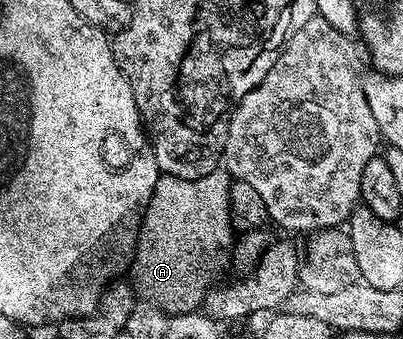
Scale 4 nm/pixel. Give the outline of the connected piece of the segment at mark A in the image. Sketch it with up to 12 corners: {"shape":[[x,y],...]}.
{"shape":[[229,172],[159,175],[133,283],[203,303],[232,256]]}

